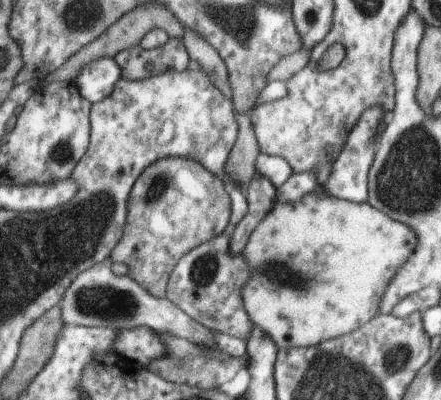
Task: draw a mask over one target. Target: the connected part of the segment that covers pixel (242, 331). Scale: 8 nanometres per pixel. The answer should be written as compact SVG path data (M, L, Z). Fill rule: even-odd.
M228 229L183 257L170 274L166 298L214 334L223 333L245 342L255 326L247 315L246 307L243 307L241 295L243 285L251 277L251 267L243 254L229 253L230 240Z

